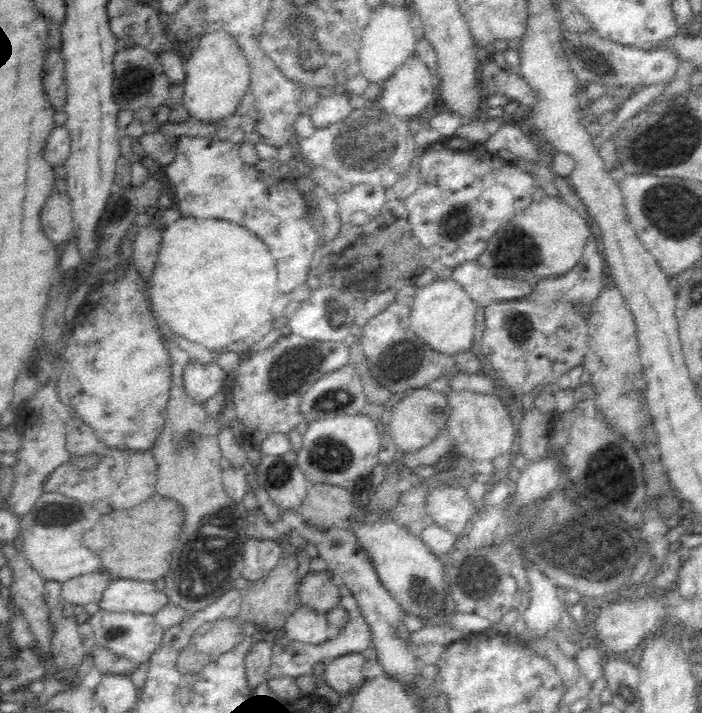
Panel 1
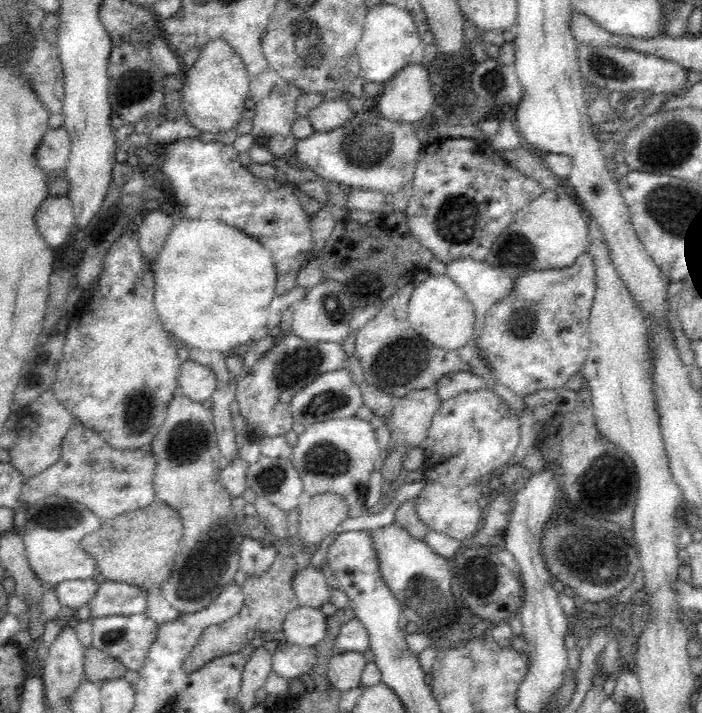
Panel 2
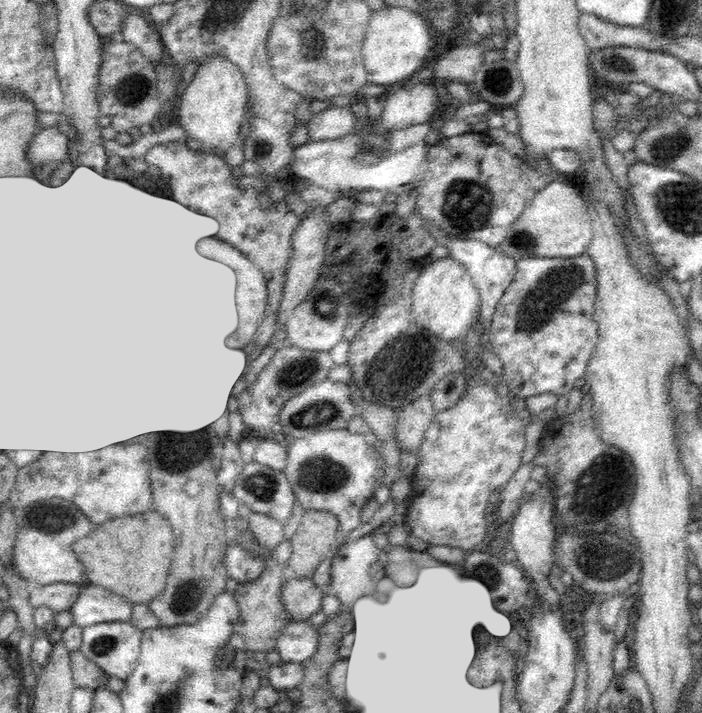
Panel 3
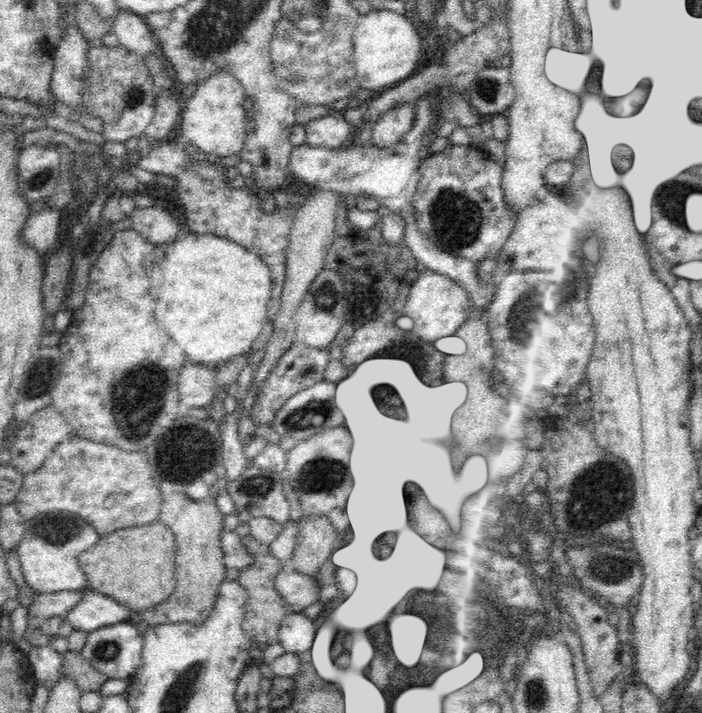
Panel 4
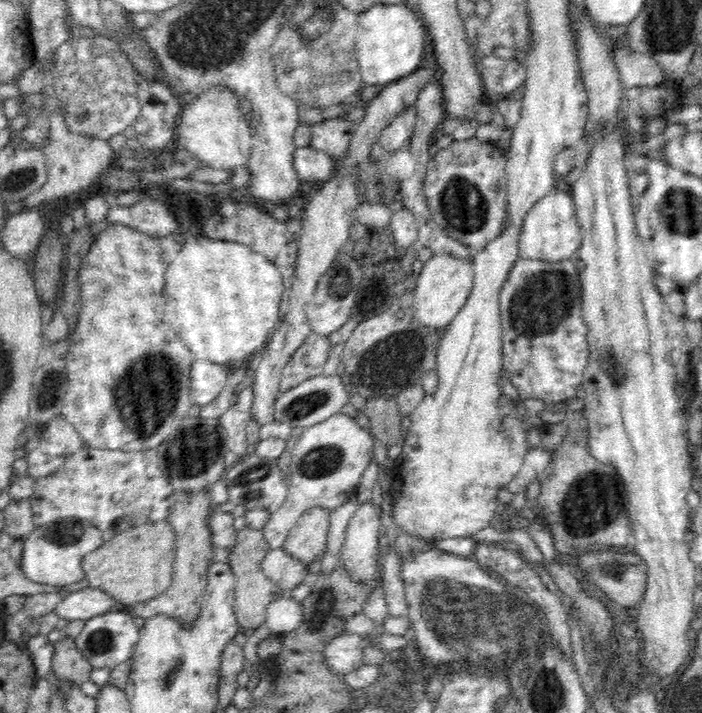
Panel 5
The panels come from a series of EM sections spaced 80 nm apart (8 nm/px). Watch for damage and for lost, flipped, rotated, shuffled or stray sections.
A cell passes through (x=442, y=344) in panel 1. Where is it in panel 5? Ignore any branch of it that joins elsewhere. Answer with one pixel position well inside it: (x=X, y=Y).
(x=444, y=285)

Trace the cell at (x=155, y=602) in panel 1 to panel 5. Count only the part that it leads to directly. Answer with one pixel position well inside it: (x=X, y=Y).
(x=83, y=605)

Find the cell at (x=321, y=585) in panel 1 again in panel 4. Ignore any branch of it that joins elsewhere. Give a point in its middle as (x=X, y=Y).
(x=299, y=591)

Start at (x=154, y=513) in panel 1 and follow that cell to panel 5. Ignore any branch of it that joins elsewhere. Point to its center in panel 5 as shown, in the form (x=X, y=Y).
(x=136, y=566)

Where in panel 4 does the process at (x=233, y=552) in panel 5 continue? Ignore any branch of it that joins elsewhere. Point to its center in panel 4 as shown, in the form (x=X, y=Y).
(x=265, y=607)

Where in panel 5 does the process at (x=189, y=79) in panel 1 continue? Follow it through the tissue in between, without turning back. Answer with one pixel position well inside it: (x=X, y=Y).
(x=213, y=131)

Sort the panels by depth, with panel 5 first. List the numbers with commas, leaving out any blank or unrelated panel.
5, 4, 3, 2, 1

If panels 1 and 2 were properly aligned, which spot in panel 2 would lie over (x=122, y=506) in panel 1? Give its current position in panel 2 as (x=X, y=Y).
(x=122, y=506)

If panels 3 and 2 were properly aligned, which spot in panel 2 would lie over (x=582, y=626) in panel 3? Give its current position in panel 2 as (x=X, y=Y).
(x=580, y=634)

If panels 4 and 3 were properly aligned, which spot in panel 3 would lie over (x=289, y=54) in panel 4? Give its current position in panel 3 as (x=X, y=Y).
(x=292, y=51)

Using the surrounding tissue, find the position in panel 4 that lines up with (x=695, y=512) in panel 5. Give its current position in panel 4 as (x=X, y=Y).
(x=698, y=511)

